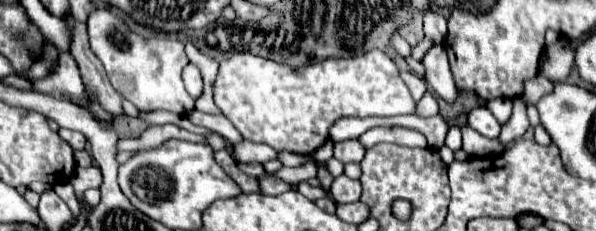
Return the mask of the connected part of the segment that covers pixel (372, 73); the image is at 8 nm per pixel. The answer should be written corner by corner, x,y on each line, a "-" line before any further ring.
379,49
359,57
327,57
303,67
281,65
249,50
235,51
221,61
215,103
243,139
299,155
311,155
327,143
331,125
341,117
407,115
415,111
415,101
399,77
397,65

